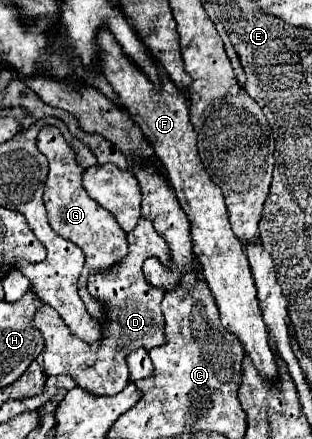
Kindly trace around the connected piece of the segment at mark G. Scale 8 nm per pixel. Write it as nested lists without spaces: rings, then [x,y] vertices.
[[[43,126],[39,136],[37,136],[37,148],[47,156],[49,160],[49,178],[45,182],[45,206],[47,206],[47,216],[49,216],[49,224],[51,228],[67,238],[69,242],[77,244],[83,254],[85,254],[85,266],[81,272],[81,300],[87,308],[87,312],[91,314],[93,320],[99,322],[99,326],[107,324],[107,306],[97,300],[95,296],[89,294],[87,290],[87,280],[91,274],[95,272],[107,272],[111,270],[119,260],[123,260],[129,252],[127,240],[125,240],[125,232],[123,228],[117,224],[115,216],[101,208],[83,188],[81,180],[83,180],[83,166],[77,162],[77,154],[75,150],[67,144],[67,140],[63,138],[63,134],[59,132],[57,126]]]

